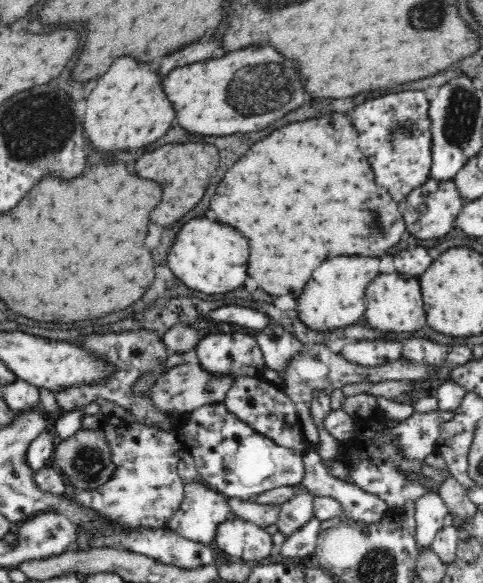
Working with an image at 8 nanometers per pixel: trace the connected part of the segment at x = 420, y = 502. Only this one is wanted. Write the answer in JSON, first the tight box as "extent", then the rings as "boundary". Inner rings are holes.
{"extent":[415,491,452,548],"boundary":[[[428,491],[415,502],[417,548],[428,548],[436,533],[452,525],[451,512],[437,492]]]}

